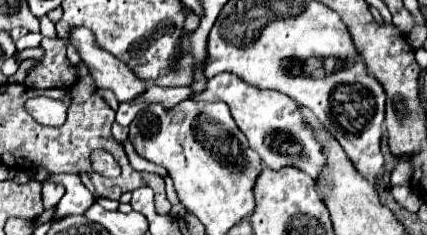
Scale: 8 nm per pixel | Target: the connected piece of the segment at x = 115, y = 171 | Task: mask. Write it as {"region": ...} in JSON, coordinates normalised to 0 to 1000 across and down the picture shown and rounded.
{"region":[[[225,634],[215,651],[215,719],[244,753],[276,753],[281,745],[276,685],[244,634]]]}

